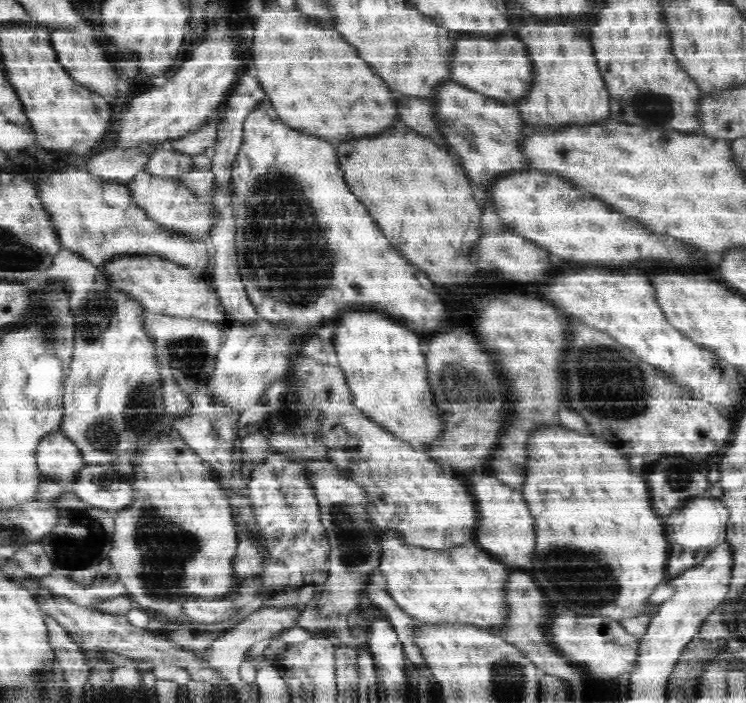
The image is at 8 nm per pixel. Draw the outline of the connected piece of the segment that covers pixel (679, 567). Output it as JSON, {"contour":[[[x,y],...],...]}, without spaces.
{"contour":[[[696,498],[692,500],[682,512],[676,512],[672,516],[666,516],[666,536],[670,538],[670,562],[668,562],[668,574],[678,576],[684,570],[698,566],[708,552],[724,542],[724,528],[726,528],[728,512],[726,508],[710,498]]]}

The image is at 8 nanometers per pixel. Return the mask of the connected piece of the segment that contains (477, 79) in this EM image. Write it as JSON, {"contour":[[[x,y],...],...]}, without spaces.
{"contour":[[[456,36],[456,52],[452,66],[452,81],[476,90],[484,96],[510,106],[522,104],[534,90],[536,65],[530,53],[530,45],[518,36],[506,36],[500,40],[486,37]]]}

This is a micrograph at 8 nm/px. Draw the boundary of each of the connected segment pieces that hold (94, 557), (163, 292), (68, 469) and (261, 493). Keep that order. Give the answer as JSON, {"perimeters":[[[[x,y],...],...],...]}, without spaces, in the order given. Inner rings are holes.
{"perimeters":[[[[60,496],[54,500],[54,505],[62,509],[64,520],[62,524],[40,538],[48,553],[48,557],[53,562],[54,567],[50,571],[50,578],[54,576],[64,576],[80,586],[89,586],[99,571],[99,563],[102,558],[108,558],[108,552],[112,548],[112,534],[114,534],[114,520],[107,510],[100,510],[98,507],[90,506],[74,496]],[[76,520],[76,522],[74,522]]],[[[150,255],[116,258],[105,267],[118,287],[144,301],[149,320],[162,320],[164,317],[199,318],[210,322],[226,320],[226,308],[216,284],[208,275],[196,276],[184,265]]],[[[62,431],[46,436],[40,442],[36,456],[45,478],[71,485],[87,465],[80,445]]],[[[270,452],[264,456],[264,460],[258,462],[256,466],[253,466],[254,472],[252,472],[252,482],[250,482],[250,496],[254,500],[254,506],[256,506],[256,516],[262,524],[260,532],[264,532],[264,545],[268,545],[268,552],[266,556],[258,558],[258,551],[256,546],[250,542],[250,538],[242,532],[242,550],[238,548],[238,552],[242,552],[242,558],[238,560],[238,570],[242,570],[242,576],[250,576],[250,574],[256,574],[258,572],[258,564],[260,560],[266,560],[270,562],[268,564],[268,570],[264,572],[266,574],[266,584],[272,584],[276,590],[284,590],[290,586],[294,588],[296,586],[305,586],[308,584],[320,584],[326,582],[329,577],[328,555],[330,552],[330,543],[326,534],[326,529],[322,524],[322,518],[320,518],[320,510],[318,510],[318,500],[316,500],[316,492],[314,492],[314,486],[308,478],[308,470],[304,468],[302,462],[294,462],[294,460],[286,460],[284,454],[280,452]]]]}

